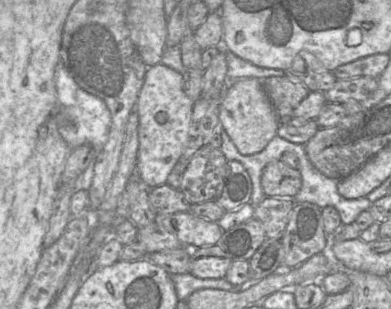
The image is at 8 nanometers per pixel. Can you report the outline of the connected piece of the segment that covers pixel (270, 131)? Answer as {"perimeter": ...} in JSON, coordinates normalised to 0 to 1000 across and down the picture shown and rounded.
{"perimeter":[[[652,249],[604,259],[578,291],[563,340],[560,388],[568,414],[619,502],[668,492],[708,437],[716,401],[714,375],[668,262]]]}

